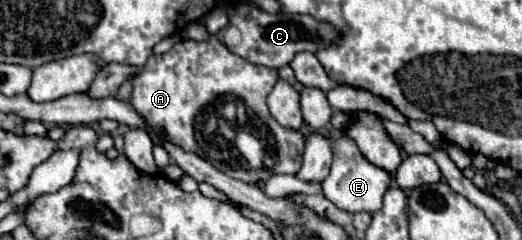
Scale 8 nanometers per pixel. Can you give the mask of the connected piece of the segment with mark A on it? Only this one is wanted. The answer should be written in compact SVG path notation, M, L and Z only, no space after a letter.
M211 36L207 42L183 40L183 42L177 42L169 52L161 56L153 54L147 60L147 64L143 66L143 72L135 76L129 104L145 120L147 126L159 128L167 142L179 146L185 152L193 152L201 158L207 158L205 150L199 146L195 132L193 132L195 116L221 94L239 96L245 102L245 106L251 108L273 132L275 142L277 142L277 162L271 168L261 168L261 170L231 168L229 164L215 162L215 160L213 160L213 166L225 172L227 176L233 176L247 184L257 184L261 180L265 182L273 174L295 174L295 168L299 168L299 152L303 152L303 136L297 130L283 128L267 110L265 98L275 86L275 82L277 82L277 70L259 68L257 64L251 64L243 60L241 56L235 56L233 52L225 50L225 44L219 42L217 36Z

